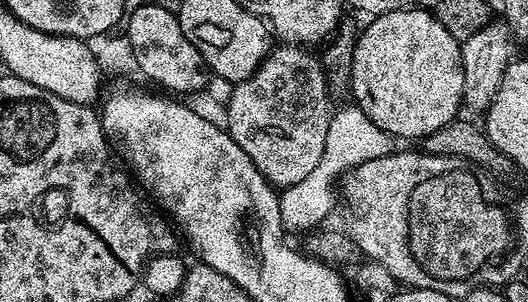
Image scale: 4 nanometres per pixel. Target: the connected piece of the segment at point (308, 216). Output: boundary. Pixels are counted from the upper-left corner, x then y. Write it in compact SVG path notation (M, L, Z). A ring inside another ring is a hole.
M355 105L340 107L331 112L326 129L326 149L322 149L322 158L318 165L298 185L290 185L279 192L280 225L285 232L316 230L323 218L338 207L338 184L344 176L366 161L391 155L394 150L393 136L387 135L362 109Z

